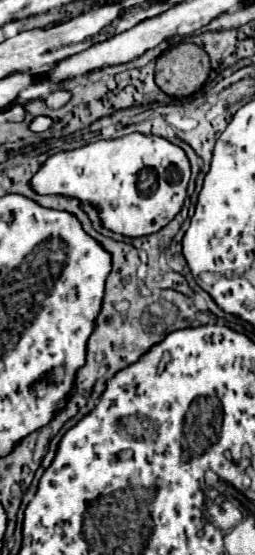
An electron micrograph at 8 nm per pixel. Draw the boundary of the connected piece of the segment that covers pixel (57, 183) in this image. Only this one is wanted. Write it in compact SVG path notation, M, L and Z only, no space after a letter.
M130 133L120 139L96 141L74 151L60 151L56 155L50 155L40 167L40 171L32 177L30 185L40 195L58 193L76 197L80 201L90 201L92 205L100 207L100 219L104 227L126 237L142 237L160 231L176 217L176 213L184 205L188 181L190 181L190 161L178 145L156 135Z

